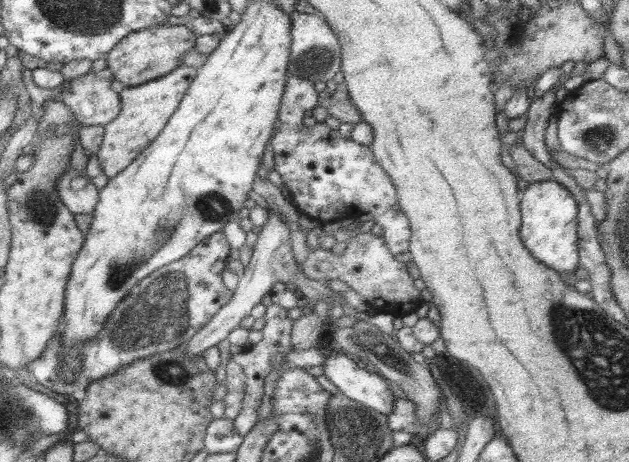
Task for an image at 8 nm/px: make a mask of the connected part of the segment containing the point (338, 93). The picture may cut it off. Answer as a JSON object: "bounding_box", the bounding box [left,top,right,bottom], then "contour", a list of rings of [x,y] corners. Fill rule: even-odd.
{"bounding_box":[318,83,362,124],"contour":[[[345,83],[336,85],[334,94],[330,94],[327,90],[319,94],[318,106],[325,107],[330,117],[340,120],[342,124],[356,124],[362,120],[362,115],[358,108],[354,105],[349,97],[349,92]]]}

